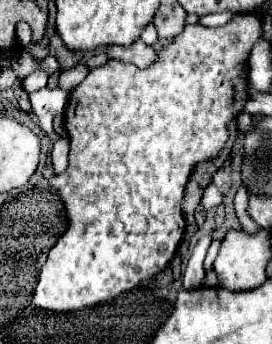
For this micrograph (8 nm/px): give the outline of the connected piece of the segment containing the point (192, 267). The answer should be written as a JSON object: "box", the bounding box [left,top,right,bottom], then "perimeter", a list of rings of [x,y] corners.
{"box":[183,232,211,288],"perimeter":[[[211,232],[201,236],[201,240],[197,242],[197,246],[193,250],[193,256],[189,258],[185,274],[183,274],[183,288],[199,288],[203,284],[203,276],[205,276],[203,260],[205,260],[209,244],[211,244]]]}

